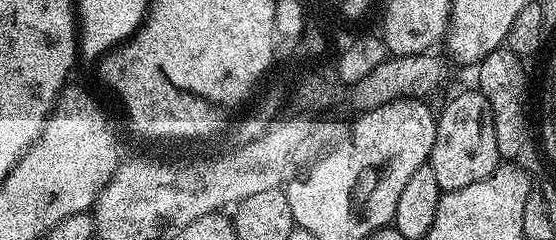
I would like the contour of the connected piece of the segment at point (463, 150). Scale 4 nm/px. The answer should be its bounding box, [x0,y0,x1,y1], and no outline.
[428,88,499,192]

